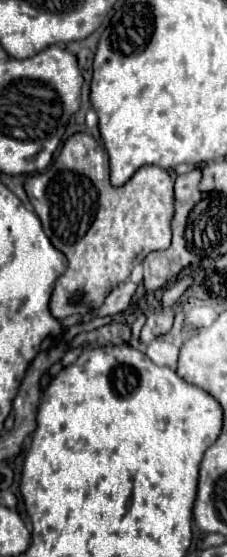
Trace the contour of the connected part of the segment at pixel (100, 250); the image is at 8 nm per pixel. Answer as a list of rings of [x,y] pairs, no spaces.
[[[74,133],[72,137],[68,137],[52,167],[42,173],[30,175],[24,183],[24,189],[30,203],[34,205],[36,215],[42,221],[46,237],[68,259],[68,269],[56,281],[50,299],[50,311],[58,321],[70,315],[88,315],[88,311],[98,309],[108,293],[116,285],[124,283],[130,277],[132,267],[142,263],[142,259],[150,251],[170,247],[170,221],[174,217],[174,181],[168,171],[156,165],[146,165],[138,169],[126,185],[112,187],[108,181],[106,151],[96,143],[90,133]]]

